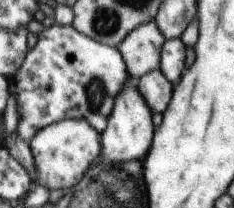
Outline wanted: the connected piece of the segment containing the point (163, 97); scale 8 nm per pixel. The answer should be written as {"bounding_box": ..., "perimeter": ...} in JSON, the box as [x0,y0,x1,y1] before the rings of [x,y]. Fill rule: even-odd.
{"bounding_box":[136,69,174,113],"perimeter":[[[160,69],[153,70],[137,79],[136,86],[152,112],[163,113],[166,110],[174,88]]]}

